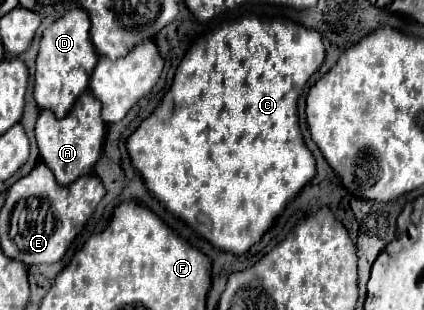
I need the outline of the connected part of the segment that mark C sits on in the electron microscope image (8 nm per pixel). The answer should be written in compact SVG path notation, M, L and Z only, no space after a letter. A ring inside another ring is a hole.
M255 16L244 17L217 28L215 32L211 32L209 36L205 36L197 44L193 44L185 52L183 60L179 62L175 78L173 78L173 84L171 84L169 92L163 96L161 104L127 138L127 152L131 156L131 164L143 176L143 182L145 182L147 190L171 214L175 214L187 226L191 226L195 232L199 232L203 238L207 238L217 250L233 252L233 254L245 254L253 244L257 244L263 238L263 234L269 230L273 220L283 212L283 208L315 176L315 158L309 152L309 148L305 146L301 130L299 130L299 122L297 122L297 100L299 100L299 94L301 94L305 82L311 78L311 74L315 74L319 70L323 58L325 58L325 50L323 50L323 42L321 42L321 36L317 34L317 30L311 30L311 28L305 28L301 24L295 24L295 22L284 19L267 20ZM199 214L207 214L213 220L213 228L211 230L207 230L207 226L199 222L199 218L197 218Z

